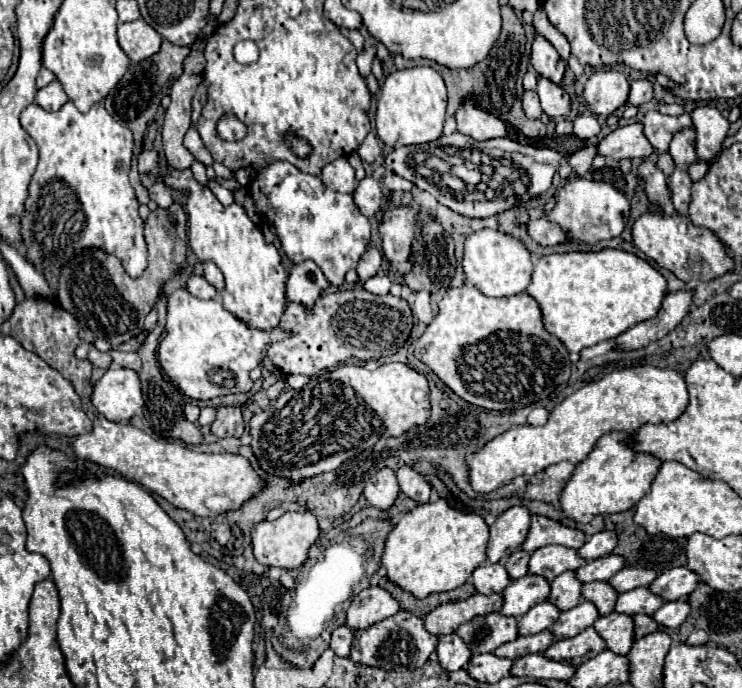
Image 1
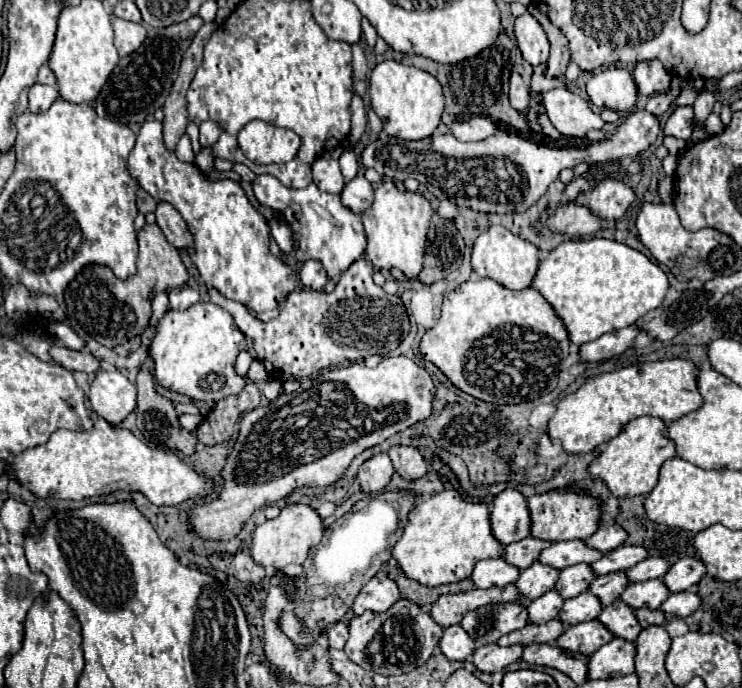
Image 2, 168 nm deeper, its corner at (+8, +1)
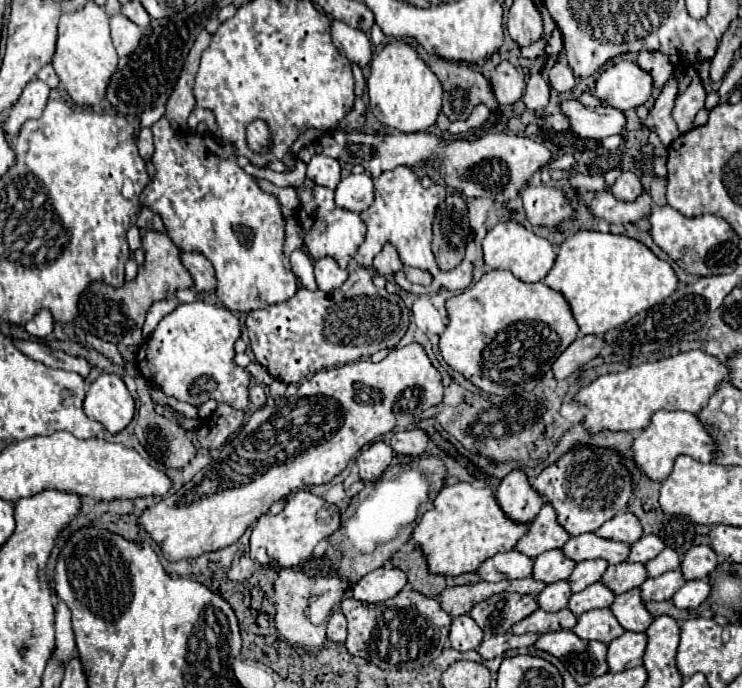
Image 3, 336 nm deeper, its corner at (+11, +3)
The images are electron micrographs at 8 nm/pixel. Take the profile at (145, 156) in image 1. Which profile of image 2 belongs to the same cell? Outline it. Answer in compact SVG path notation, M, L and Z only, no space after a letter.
M150 119L142 125L136 145L130 151L128 167L134 179L138 179L140 187L154 197L154 201L164 201L170 203L178 213L184 217L190 233L194 235L194 253L192 261L198 267L204 283L208 289L220 291L226 299L238 301L250 309L250 313L260 319L260 321L270 321L274 319L282 307L284 299L296 289L296 271L290 267L284 259L274 257L268 251L270 243L270 227L268 221L264 219L262 213L258 213L252 203L248 201L244 189L240 187L238 181L232 179L220 179L220 181L210 181L194 163L184 163L176 157L174 151L168 151L162 141L162 123L156 119Z

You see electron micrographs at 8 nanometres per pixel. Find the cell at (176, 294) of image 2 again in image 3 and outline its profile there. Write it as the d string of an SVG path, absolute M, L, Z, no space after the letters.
M165 299L165 301L153 303L151 309L149 309L149 313L147 313L145 325L143 325L143 337L147 339L147 337L153 333L153 329L157 327L157 323L159 323L165 315L169 315L175 307L177 307L177 303L175 303L173 299Z

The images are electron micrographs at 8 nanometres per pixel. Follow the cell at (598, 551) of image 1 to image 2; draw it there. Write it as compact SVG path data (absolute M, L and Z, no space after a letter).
M610 525L610 527L600 527L594 535L586 539L588 547L594 547L602 553L614 551L616 547L624 545L624 539L628 539L628 533L620 525Z

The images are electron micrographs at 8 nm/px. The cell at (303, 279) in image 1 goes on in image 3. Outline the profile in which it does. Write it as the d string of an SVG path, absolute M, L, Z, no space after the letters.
M331 257L317 259L313 265L313 271L315 271L315 281L321 291L331 291L331 289L341 287L345 277L349 275L347 269L341 269Z

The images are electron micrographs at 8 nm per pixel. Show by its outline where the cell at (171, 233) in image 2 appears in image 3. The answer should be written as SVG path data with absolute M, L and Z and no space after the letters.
M181 251L181 263L191 273L197 291L213 293L213 285L217 283L217 279L215 279L211 261L203 253L197 253L197 251Z

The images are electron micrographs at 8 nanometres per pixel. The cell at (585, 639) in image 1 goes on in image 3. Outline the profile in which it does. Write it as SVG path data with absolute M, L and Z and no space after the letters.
M593 609L583 613L571 631L583 641L601 641L601 643L609 643L625 633L625 629L613 617L611 609Z

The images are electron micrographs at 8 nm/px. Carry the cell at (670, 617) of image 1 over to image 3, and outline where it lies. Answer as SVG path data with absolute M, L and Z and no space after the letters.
M707 579L699 581L687 581L675 595L673 595L673 605L677 609L697 609L709 595L709 583Z

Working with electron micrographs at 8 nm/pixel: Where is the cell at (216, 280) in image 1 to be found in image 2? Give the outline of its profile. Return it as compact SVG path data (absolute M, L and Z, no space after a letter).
M356 261L346 273L340 275L332 293L298 289L288 295L286 307L272 321L260 321L248 313L242 303L230 301L218 291L210 289L210 301L226 309L240 331L254 341L254 351L264 363L272 379L304 379L322 369L336 367L344 361L362 361L368 355L388 355L408 335L410 323L402 299L398 295L384 293L382 287L372 281L372 263Z

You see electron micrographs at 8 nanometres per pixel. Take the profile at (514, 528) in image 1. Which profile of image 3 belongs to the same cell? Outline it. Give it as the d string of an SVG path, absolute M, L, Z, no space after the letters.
M511 471L497 487L497 503L513 523L531 523L543 507L543 499L529 485L523 471Z

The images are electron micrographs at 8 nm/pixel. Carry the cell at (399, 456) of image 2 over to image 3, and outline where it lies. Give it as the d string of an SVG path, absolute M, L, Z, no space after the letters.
M413 429L413 431L403 431L403 433L393 433L389 445L397 455L409 455L409 457L421 457L427 449L429 437L425 431Z

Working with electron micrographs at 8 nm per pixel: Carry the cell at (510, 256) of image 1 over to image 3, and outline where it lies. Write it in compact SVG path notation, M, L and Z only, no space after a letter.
M507 221L507 223L497 223L485 235L485 239L483 239L483 261L491 269L511 271L517 279L521 279L525 283L537 283L553 267L555 251L553 251L553 245L547 239L537 237L535 233L531 233L525 227L521 227L519 223Z

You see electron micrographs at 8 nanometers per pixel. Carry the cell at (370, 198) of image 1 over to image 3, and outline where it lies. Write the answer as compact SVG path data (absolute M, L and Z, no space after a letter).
M349 175L347 179L341 179L341 183L335 189L335 203L343 209L361 213L373 203L373 183L371 175Z

